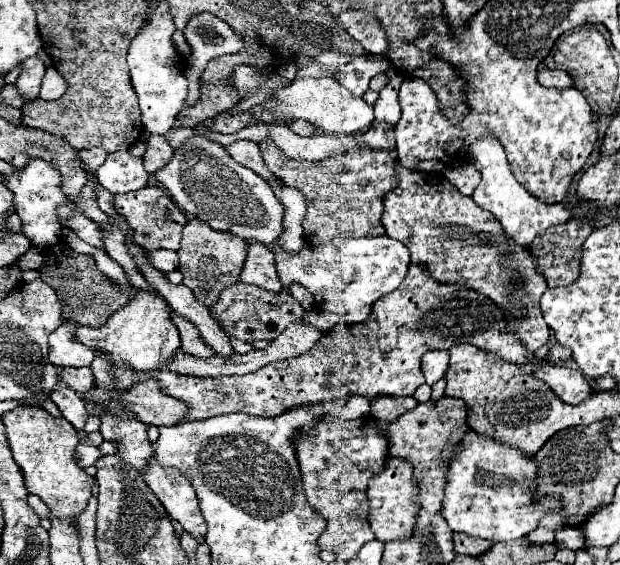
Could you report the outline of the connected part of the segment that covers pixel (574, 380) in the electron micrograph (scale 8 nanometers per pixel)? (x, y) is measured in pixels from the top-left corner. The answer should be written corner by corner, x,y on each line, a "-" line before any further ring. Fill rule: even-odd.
542,366
534,374
534,378
546,382
550,390
566,404
574,406
580,404
584,398
590,396
590,384
580,370
558,368
558,366

